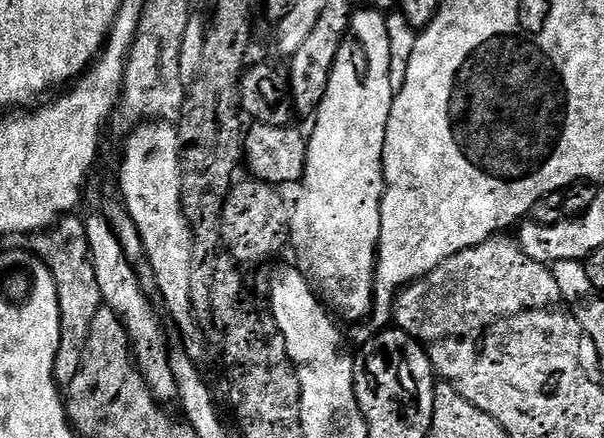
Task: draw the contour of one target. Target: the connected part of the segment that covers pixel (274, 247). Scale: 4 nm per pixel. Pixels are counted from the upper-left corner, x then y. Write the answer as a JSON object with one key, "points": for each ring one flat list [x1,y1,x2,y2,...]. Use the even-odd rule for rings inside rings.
{"points":[[256,178,238,179,229,189,221,211,220,239,225,239,228,255,243,266,261,264,269,255,277,256,291,240,291,212,278,189]]}

